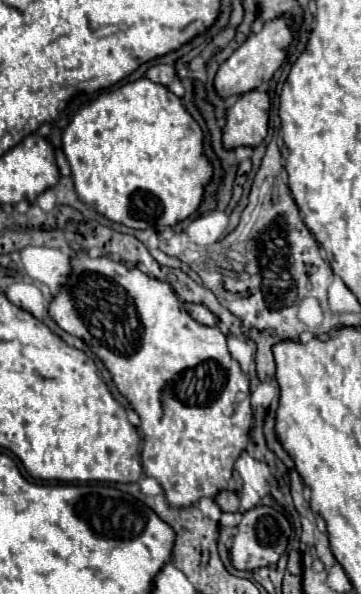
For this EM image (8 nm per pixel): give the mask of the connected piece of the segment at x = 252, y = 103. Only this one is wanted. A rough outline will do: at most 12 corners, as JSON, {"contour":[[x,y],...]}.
{"contour":[[250,90],[228,108],[224,148],[266,138],[268,92]]}

